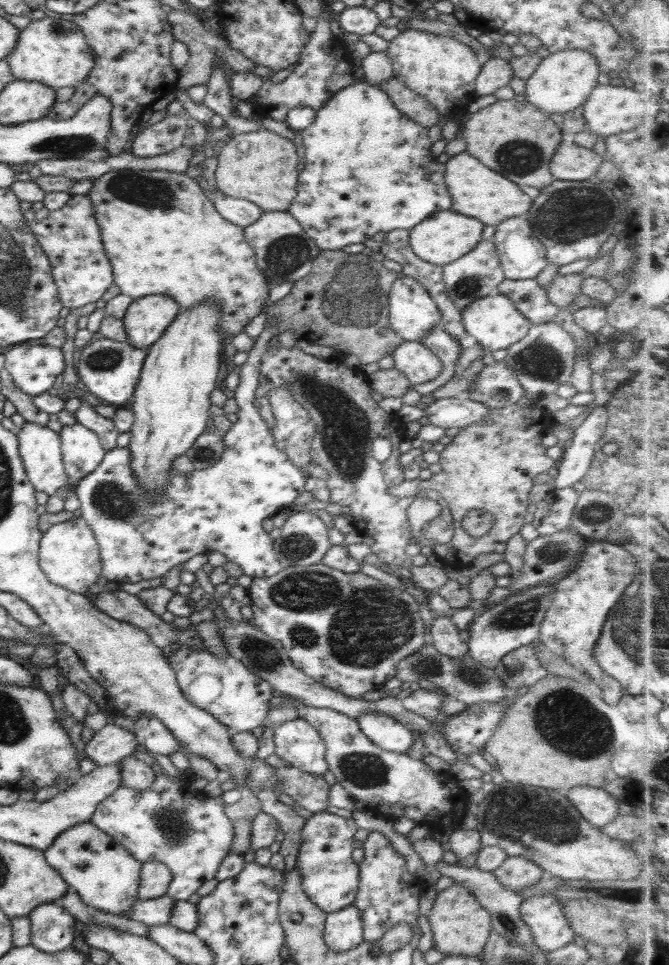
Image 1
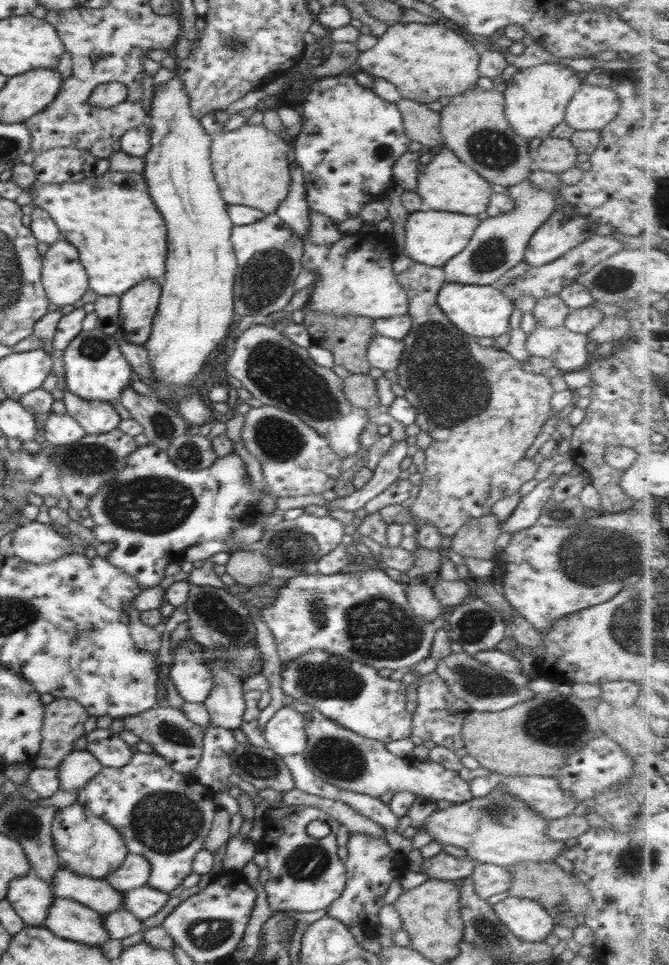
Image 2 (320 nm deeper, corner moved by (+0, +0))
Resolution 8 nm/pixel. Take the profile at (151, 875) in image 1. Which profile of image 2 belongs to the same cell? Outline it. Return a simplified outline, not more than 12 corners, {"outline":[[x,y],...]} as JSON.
{"outline":[[128,853],[107,876],[123,892],[147,886],[147,858]]}

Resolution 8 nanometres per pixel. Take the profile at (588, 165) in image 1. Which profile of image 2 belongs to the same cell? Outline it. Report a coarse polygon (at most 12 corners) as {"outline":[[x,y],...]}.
{"outline":[[547,136],[533,154],[543,171],[577,166],[569,139]]}

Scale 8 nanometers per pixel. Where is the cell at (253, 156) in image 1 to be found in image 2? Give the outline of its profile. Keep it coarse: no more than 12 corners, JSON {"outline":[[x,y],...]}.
{"outline":[[246,124],[211,140],[224,202],[275,213],[291,151]]}

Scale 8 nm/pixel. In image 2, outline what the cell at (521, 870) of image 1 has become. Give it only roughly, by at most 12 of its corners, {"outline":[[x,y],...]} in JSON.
{"outline":[[477,863],[471,877],[484,899],[512,886],[509,869]]}

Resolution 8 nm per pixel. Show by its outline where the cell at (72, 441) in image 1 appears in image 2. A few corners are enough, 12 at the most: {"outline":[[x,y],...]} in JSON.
{"outline":[[51,412],[46,443],[67,445],[87,433],[68,413]]}

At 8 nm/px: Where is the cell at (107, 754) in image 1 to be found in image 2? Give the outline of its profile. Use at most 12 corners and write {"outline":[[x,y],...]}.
{"outline":[[87,750],[57,766],[60,788],[78,791],[104,766]]}

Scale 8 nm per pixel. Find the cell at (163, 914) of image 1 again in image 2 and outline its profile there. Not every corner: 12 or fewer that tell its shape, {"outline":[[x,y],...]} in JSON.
{"outline":[[64,863],[51,882],[55,897],[102,915],[125,908],[122,891]]}

